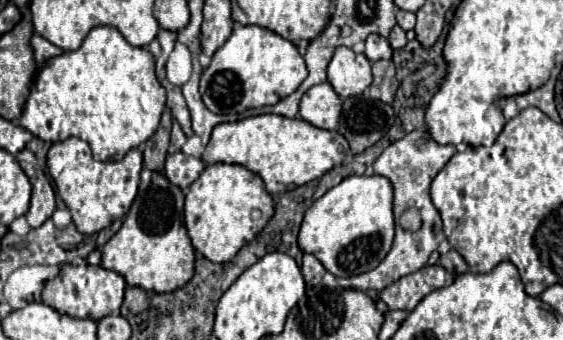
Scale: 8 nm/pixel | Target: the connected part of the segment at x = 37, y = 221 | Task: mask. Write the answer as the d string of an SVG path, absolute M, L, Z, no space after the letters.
M24 148L22 152L16 154L16 160L20 162L24 174L28 176L30 184L32 184L32 198L30 198L30 210L26 214L26 220L32 228L42 226L54 212L56 208L56 198L54 198L54 190L52 184L48 182L46 174L42 172L42 168L38 166L36 156Z

